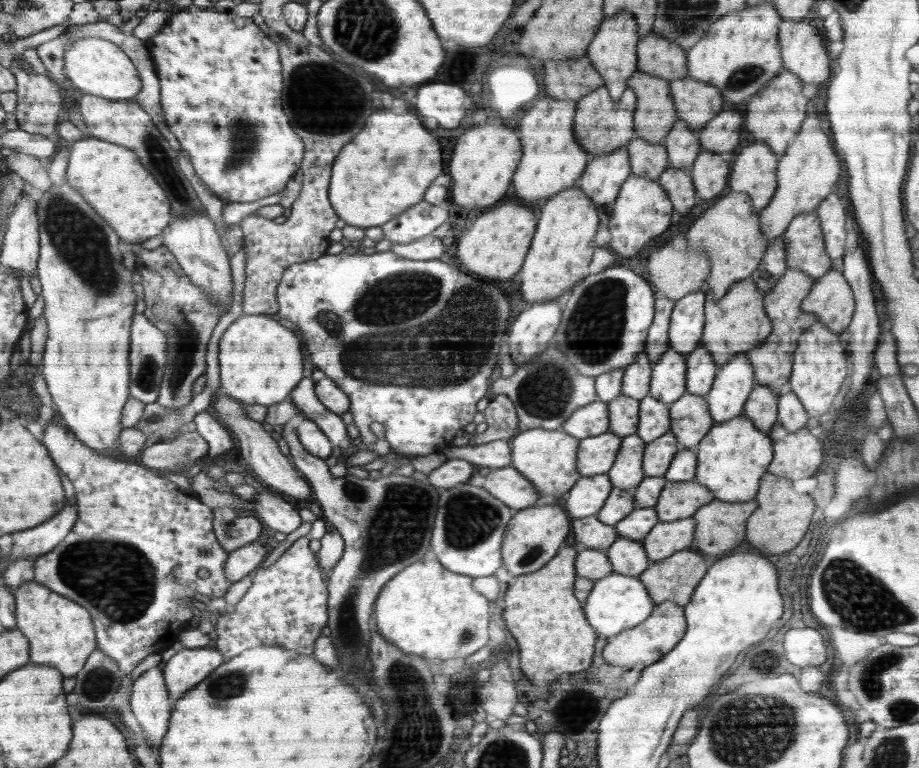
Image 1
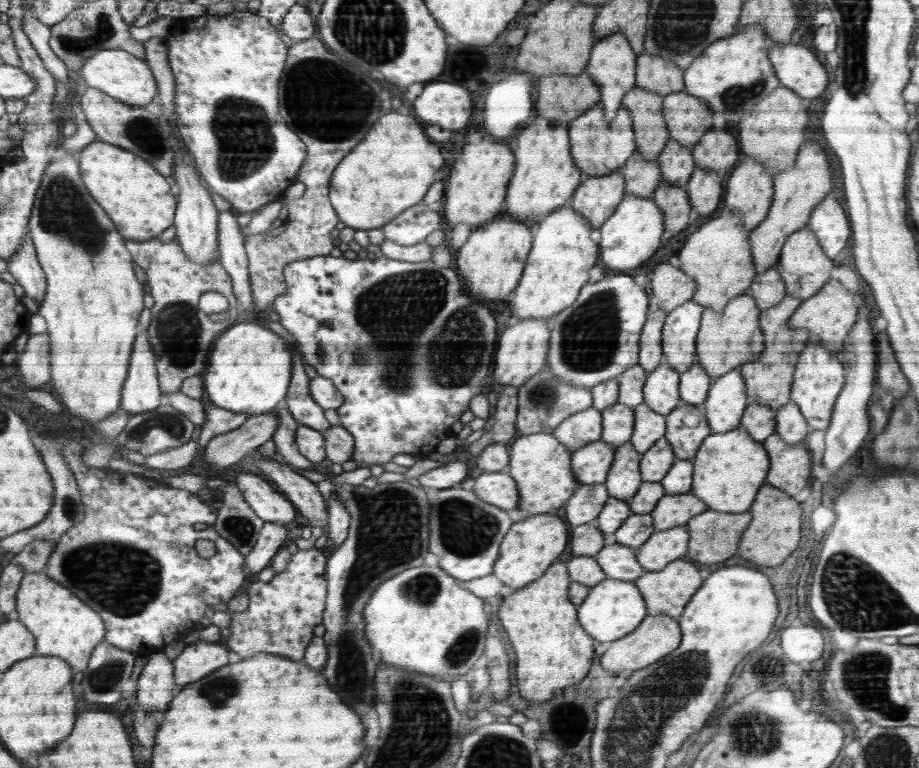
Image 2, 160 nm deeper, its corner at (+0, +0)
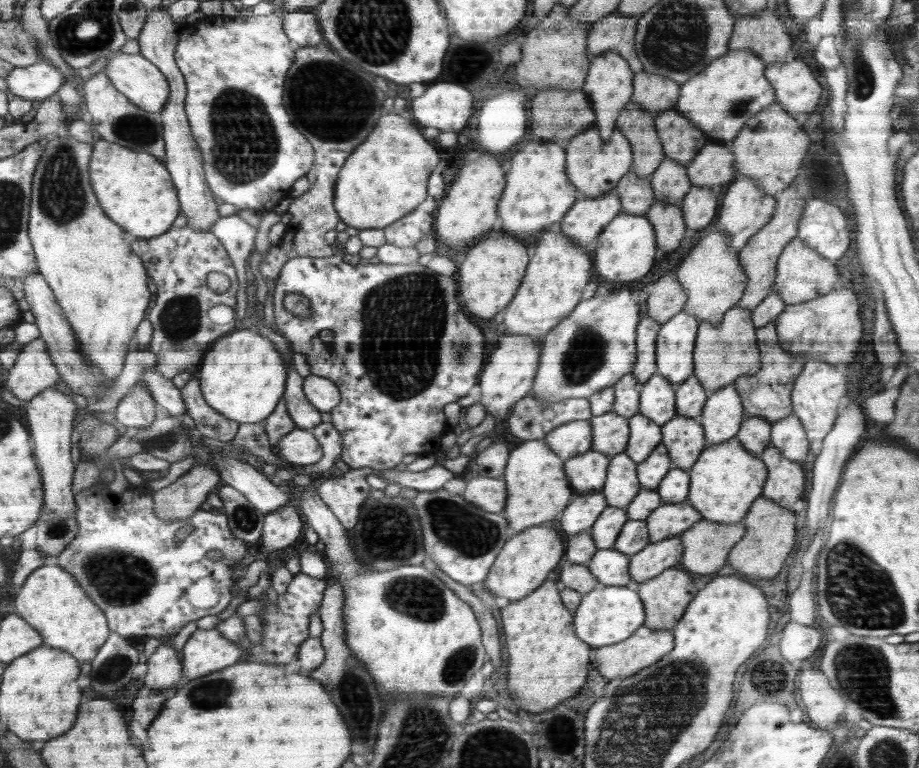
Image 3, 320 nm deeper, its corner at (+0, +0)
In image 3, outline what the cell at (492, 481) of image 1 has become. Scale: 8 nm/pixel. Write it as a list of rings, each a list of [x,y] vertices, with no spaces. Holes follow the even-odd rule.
[[[479,474],[467,482],[464,496],[482,510],[500,513],[509,499],[508,484],[503,477],[488,478]]]

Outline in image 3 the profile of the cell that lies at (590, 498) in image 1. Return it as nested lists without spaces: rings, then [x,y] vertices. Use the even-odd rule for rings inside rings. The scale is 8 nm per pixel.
[[[602,492],[574,497],[566,507],[565,513],[558,518],[562,532],[570,537],[590,530],[607,505]]]

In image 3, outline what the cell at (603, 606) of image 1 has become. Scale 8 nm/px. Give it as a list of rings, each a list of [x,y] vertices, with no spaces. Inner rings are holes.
[[[598,583],[590,592],[583,595],[578,608],[572,612],[575,616],[577,637],[590,646],[613,645],[632,637],[645,621],[645,606],[632,585],[606,586]]]

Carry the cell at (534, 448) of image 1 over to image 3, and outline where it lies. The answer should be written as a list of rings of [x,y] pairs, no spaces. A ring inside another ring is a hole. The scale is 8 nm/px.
[[[544,440],[524,441],[510,454],[509,465],[505,466],[502,476],[508,484],[509,499],[502,513],[515,532],[548,523],[574,498],[575,492],[565,473],[565,462]]]

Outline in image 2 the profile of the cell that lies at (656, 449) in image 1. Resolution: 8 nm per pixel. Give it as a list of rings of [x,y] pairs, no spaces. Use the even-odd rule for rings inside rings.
[[[660,438],[644,455],[641,455],[641,478],[646,481],[660,483],[670,467],[674,465],[675,457],[666,438]]]

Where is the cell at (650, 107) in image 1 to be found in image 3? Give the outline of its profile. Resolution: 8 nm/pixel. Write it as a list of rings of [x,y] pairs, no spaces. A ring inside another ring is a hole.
[[[632,100],[621,110],[616,128],[624,131],[633,149],[633,166],[638,178],[649,179],[664,160],[664,151],[655,129],[653,115]]]

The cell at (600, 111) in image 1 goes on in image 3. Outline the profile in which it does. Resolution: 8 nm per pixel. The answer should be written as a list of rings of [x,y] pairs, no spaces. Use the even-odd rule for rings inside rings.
[[[595,124],[585,132],[577,134],[565,145],[568,152],[566,162],[566,173],[569,181],[578,190],[582,191],[584,197],[598,198],[615,189],[618,181],[628,173],[633,166],[633,149],[629,139],[625,137],[624,131],[615,128],[610,142],[605,142],[599,133],[599,127]]]

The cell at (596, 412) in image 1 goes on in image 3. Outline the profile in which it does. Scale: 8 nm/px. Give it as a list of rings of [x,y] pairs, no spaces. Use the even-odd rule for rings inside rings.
[[[590,420],[573,421],[558,427],[543,440],[558,456],[568,461],[592,450],[593,424]]]

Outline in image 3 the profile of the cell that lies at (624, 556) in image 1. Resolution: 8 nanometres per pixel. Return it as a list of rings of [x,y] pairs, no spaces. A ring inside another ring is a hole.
[[[614,548],[597,550],[589,561],[589,571],[592,576],[606,586],[632,585],[631,555],[624,554]]]

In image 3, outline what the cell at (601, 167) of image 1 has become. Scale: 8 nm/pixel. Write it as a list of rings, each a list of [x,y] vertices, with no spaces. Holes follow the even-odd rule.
[[[615,189],[598,198],[583,196],[561,220],[561,233],[570,236],[578,246],[593,247],[605,226],[621,212],[621,202]]]

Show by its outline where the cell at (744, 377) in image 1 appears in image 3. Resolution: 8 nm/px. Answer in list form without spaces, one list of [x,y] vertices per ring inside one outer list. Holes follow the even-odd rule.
[[[734,383],[708,393],[699,417],[706,436],[706,448],[735,438],[744,418],[742,399]]]

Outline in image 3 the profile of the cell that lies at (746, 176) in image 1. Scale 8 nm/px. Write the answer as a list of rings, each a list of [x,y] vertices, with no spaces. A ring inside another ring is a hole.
[[[737,175],[722,200],[722,208],[718,216],[718,232],[725,232],[730,237],[729,246],[739,252],[747,245],[750,238],[754,237],[774,214],[777,202],[773,196],[766,194],[757,180],[750,176]]]

